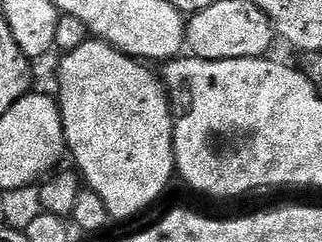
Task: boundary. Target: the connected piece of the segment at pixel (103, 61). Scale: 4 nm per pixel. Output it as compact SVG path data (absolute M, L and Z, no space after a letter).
M89 40L85 44L81 44L81 48L77 48L73 52L62 55L58 59L59 62L59 94L57 93L57 101L59 103L59 111L61 112L61 120L63 121L63 135L67 141L66 149L75 157L78 173L81 175L82 181L93 192L97 192L97 196L101 196L101 200L105 200L105 208L109 208L112 219L131 218L134 214L142 212L146 206L151 206L163 193L167 190L167 185L171 182L171 177L176 177L175 169L175 153L173 152L173 120L171 119L171 103L167 100L167 91L163 89L162 81L158 77L155 78L146 70L148 67L142 61L122 54L107 42L98 40Z

